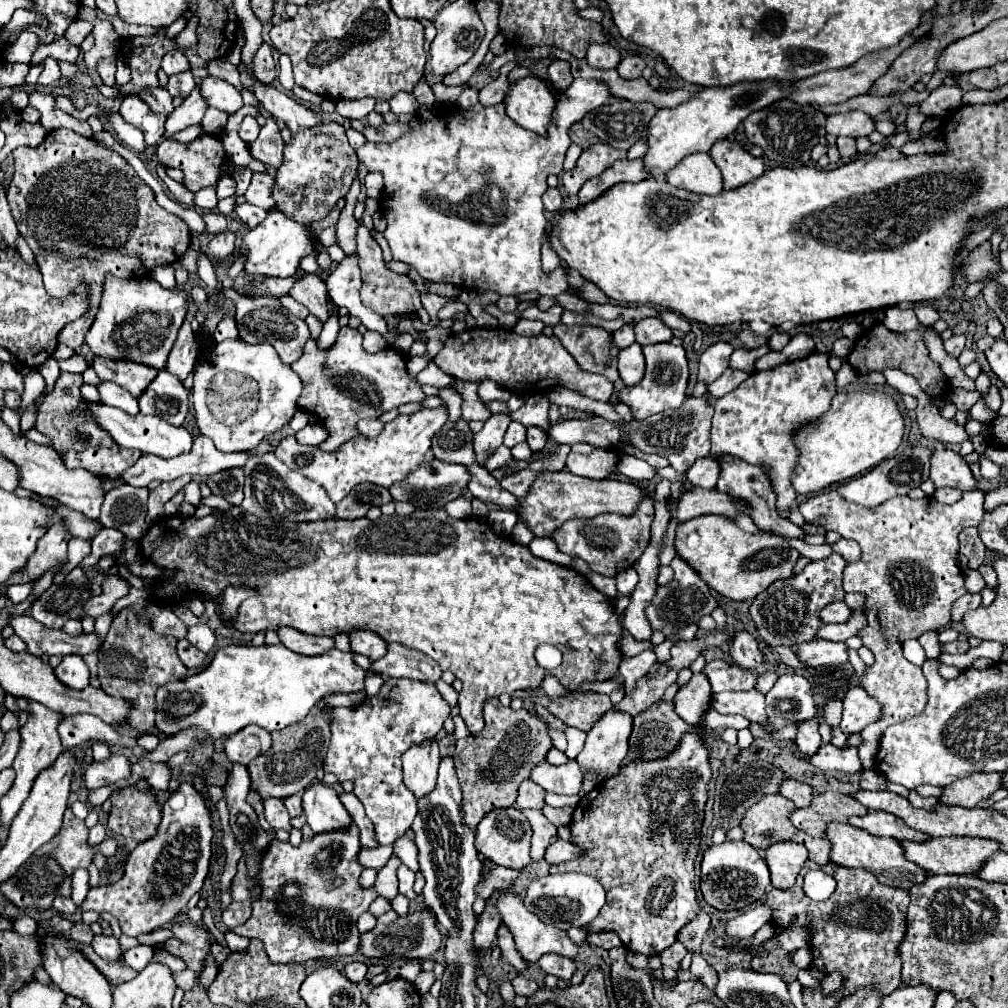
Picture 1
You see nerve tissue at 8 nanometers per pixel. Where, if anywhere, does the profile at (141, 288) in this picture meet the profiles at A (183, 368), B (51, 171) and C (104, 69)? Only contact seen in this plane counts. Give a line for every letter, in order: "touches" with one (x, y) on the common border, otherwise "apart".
A: touches (173, 344)
B: touches (117, 279)
C: apart

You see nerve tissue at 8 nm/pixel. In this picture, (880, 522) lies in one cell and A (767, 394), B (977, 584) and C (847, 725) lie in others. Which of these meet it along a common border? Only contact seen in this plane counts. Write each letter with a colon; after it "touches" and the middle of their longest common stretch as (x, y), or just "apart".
A: touches (801, 514)
B: touches (963, 582)
C: touches (877, 702)

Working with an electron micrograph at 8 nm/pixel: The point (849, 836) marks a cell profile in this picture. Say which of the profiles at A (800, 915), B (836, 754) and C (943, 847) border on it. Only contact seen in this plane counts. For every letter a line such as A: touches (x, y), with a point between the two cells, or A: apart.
A: touches (870, 872)
B: apart
C: touches (912, 860)

